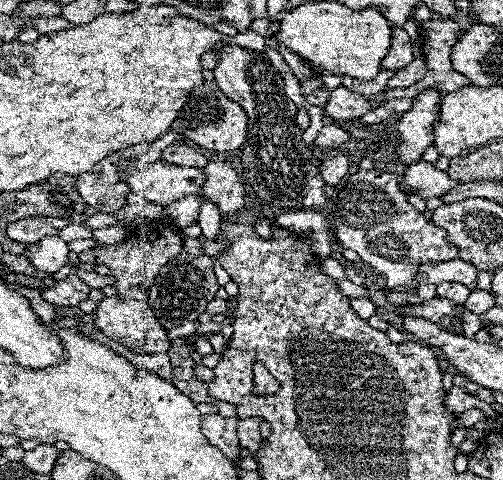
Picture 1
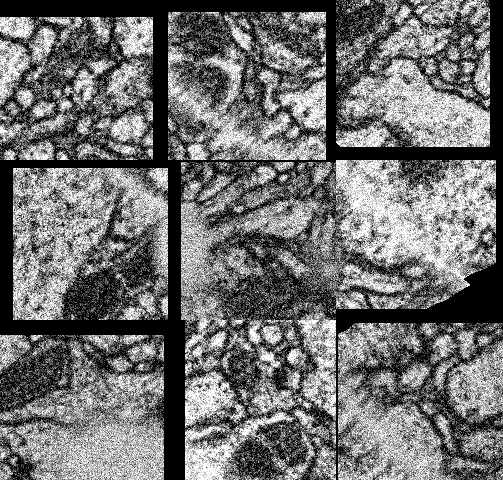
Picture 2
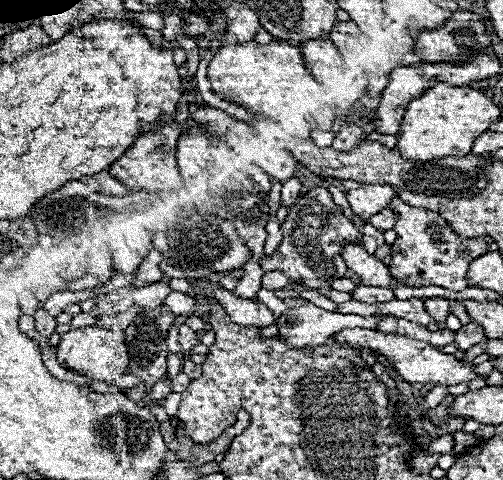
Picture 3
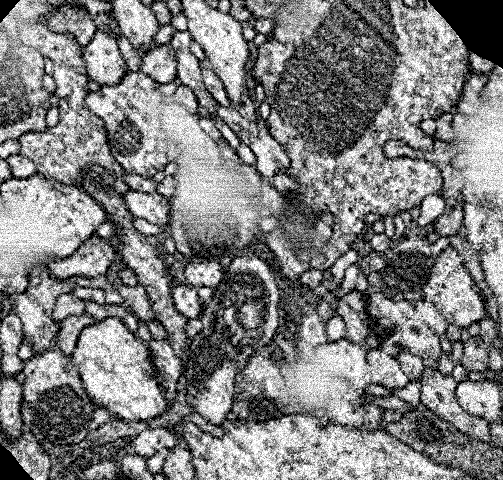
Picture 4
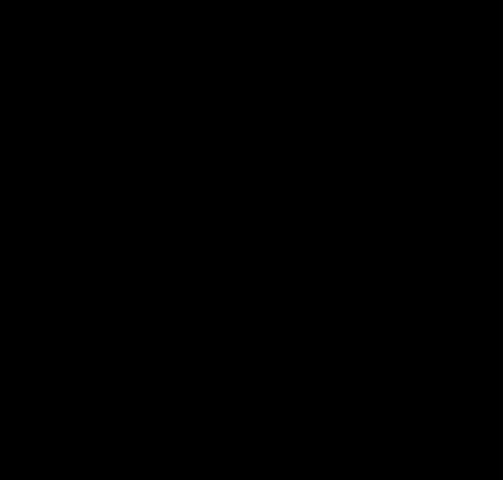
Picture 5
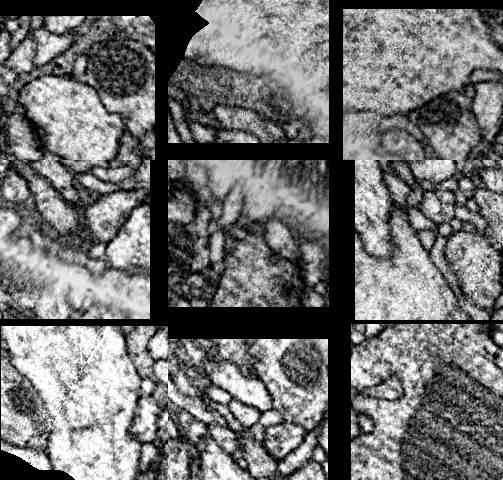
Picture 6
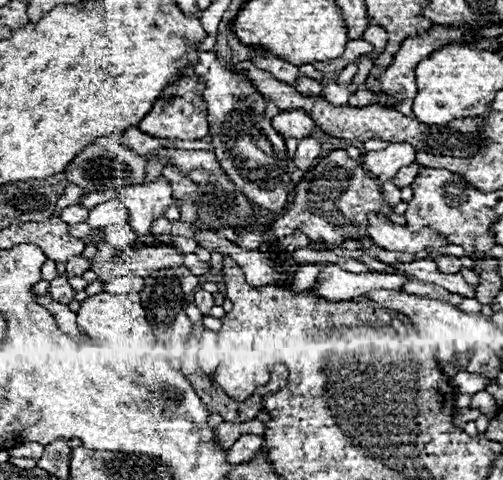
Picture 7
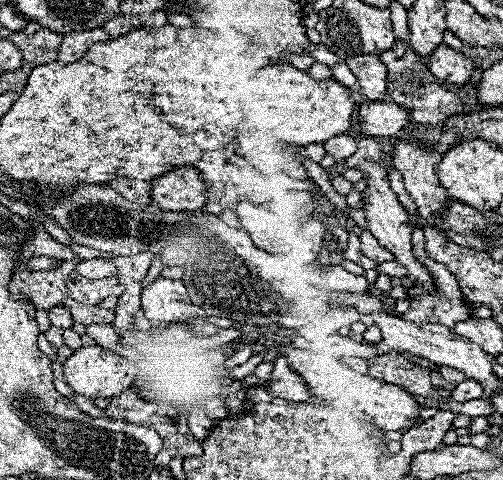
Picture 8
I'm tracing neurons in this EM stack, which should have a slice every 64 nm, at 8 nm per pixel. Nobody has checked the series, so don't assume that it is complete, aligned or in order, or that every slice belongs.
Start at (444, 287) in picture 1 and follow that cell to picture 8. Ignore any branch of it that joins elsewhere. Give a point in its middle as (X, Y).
(451, 375)

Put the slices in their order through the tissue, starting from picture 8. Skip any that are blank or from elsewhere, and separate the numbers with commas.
8, 2, 3, 7, 4, 6, 1

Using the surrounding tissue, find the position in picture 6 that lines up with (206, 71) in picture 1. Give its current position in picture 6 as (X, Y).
(469, 80)

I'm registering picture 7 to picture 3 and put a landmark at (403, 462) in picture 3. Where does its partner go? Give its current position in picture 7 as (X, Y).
(440, 423)

